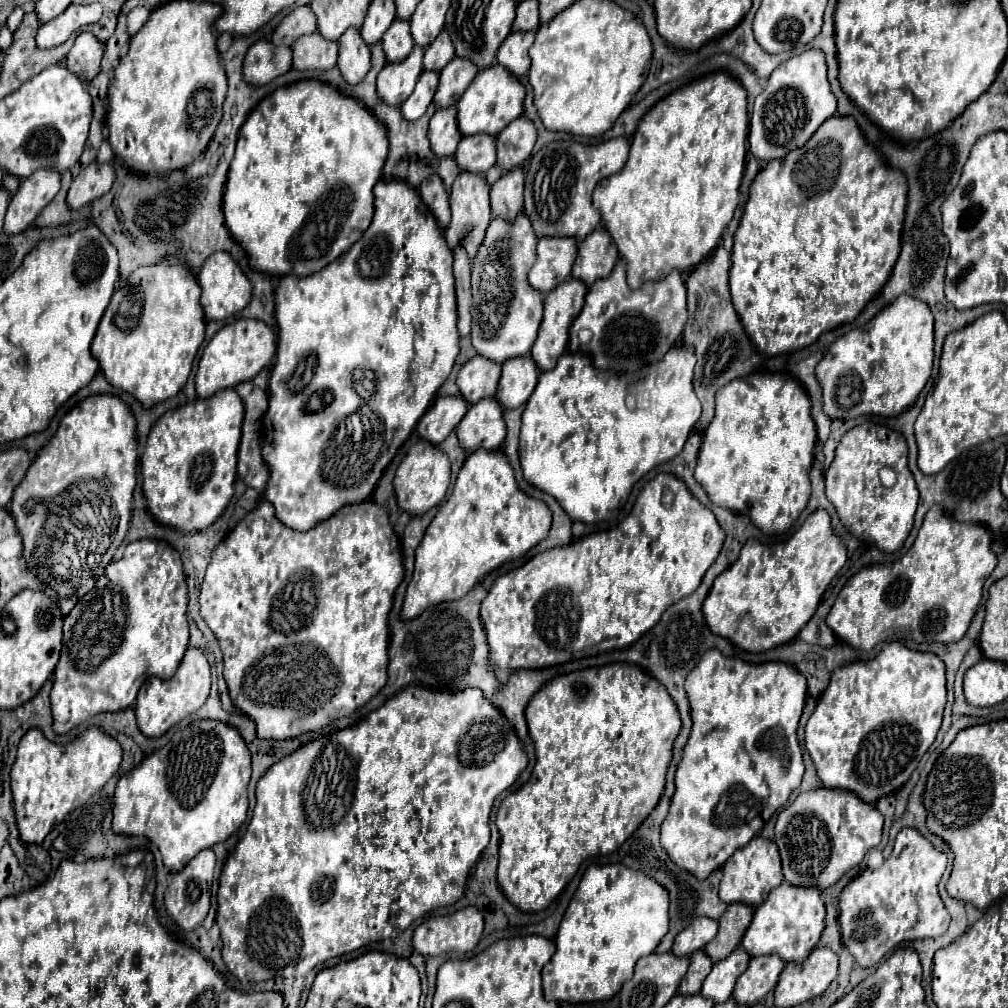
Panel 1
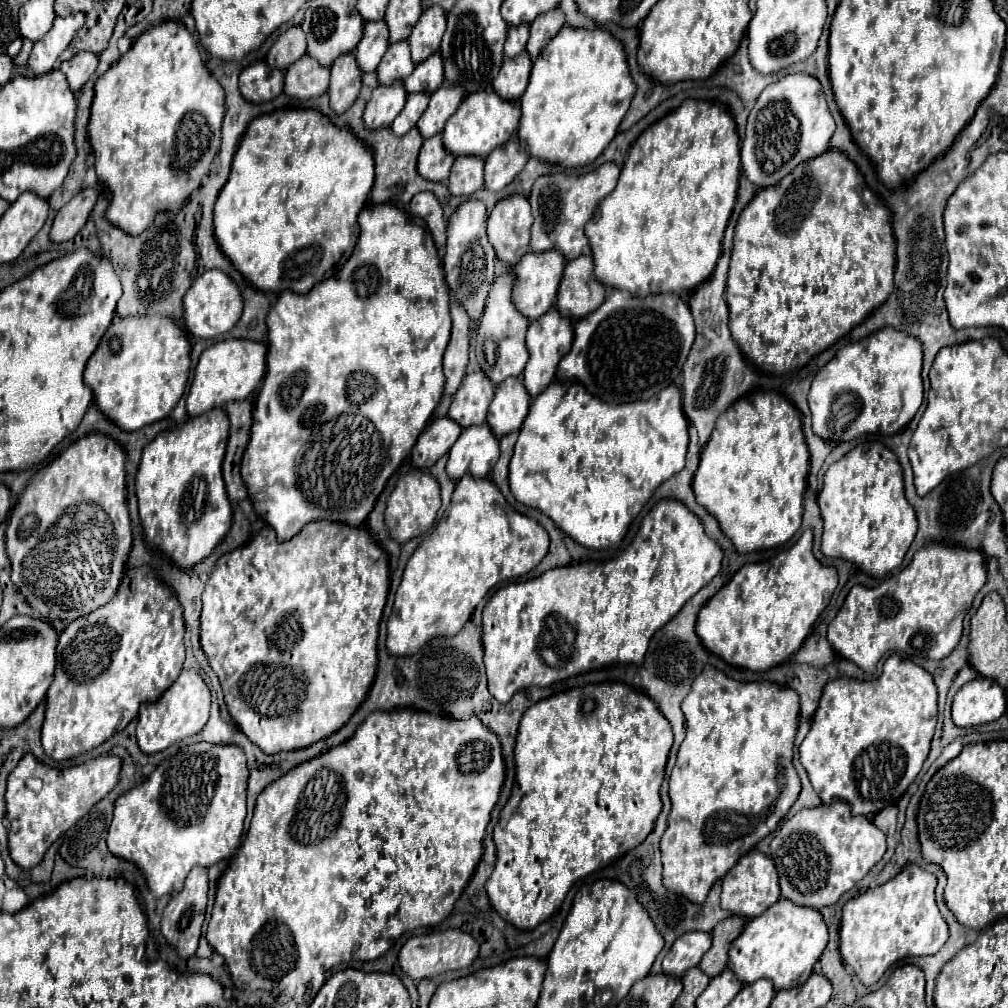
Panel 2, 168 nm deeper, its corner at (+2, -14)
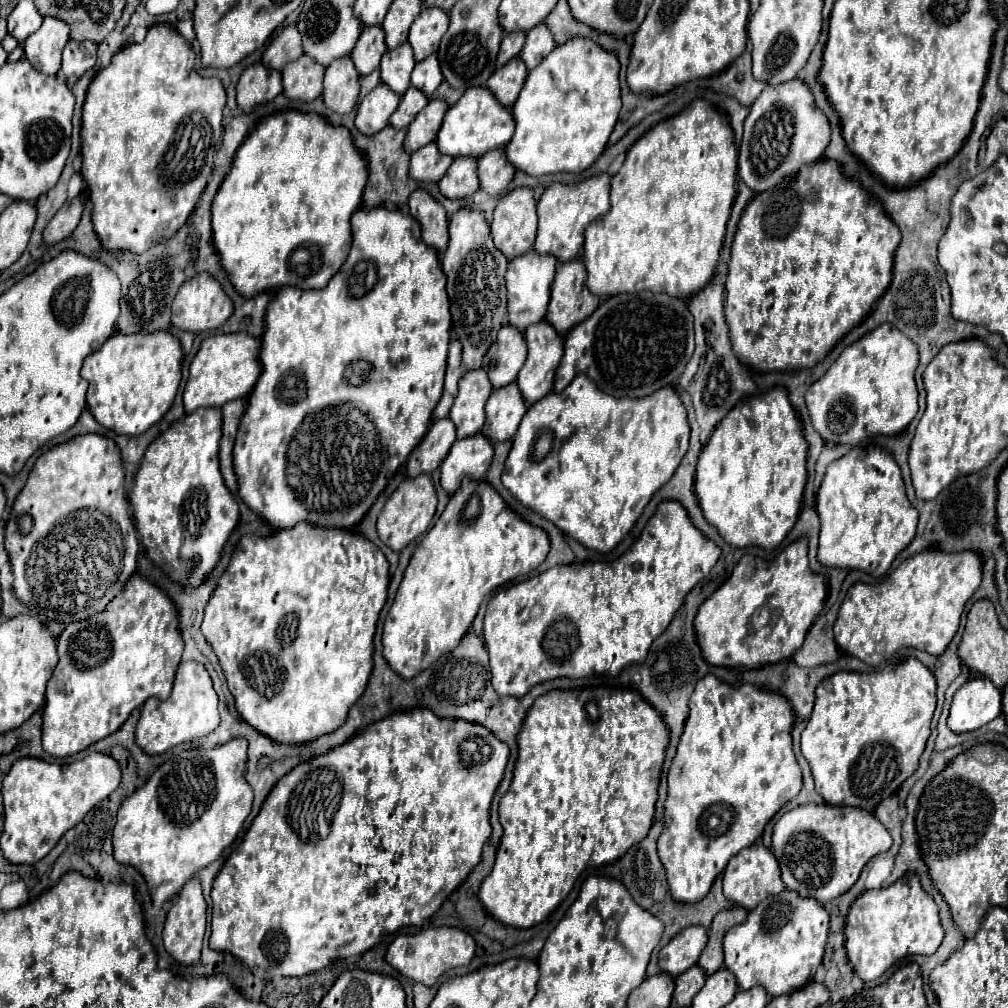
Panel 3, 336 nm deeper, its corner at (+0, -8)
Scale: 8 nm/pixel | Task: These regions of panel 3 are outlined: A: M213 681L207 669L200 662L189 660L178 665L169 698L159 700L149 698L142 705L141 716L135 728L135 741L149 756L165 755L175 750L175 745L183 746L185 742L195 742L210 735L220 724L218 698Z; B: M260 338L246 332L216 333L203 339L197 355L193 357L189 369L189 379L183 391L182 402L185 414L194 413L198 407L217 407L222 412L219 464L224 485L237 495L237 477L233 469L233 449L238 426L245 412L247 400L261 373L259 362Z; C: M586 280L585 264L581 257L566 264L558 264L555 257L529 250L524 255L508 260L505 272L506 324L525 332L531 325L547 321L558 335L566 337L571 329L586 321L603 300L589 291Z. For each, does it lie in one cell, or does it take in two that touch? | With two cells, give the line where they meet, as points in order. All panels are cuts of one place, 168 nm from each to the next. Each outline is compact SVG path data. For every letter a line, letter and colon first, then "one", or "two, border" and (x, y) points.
A: one
B: two, border (244, 401), (241, 398), (228, 400), (220, 408)
C: two, border (557, 263), (554, 277), (550, 284), (544, 320)

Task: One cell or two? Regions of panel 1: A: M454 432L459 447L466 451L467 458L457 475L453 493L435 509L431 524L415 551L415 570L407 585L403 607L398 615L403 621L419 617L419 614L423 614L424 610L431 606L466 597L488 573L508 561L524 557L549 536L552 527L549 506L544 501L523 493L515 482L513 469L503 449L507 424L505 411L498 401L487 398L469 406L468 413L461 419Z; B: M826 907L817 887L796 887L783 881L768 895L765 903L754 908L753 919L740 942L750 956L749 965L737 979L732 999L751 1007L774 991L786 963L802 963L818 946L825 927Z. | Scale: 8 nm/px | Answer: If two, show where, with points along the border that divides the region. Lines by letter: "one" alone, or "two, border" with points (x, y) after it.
A: two, border (502, 449), (486, 450), (479, 447), (467, 454)
B: two, border (750, 958), (775, 954), (785, 963)

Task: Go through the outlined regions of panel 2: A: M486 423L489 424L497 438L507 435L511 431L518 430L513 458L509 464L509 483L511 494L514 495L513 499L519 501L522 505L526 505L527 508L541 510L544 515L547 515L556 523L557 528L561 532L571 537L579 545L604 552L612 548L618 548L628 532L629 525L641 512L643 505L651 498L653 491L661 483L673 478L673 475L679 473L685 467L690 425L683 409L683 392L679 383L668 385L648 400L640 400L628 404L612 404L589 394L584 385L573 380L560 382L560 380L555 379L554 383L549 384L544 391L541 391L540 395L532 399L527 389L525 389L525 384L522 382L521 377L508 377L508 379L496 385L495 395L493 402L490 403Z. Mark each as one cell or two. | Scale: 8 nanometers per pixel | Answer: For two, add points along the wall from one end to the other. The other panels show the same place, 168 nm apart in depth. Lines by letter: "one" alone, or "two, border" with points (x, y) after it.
A: two, border (532, 399), (525, 415), (519, 430)

